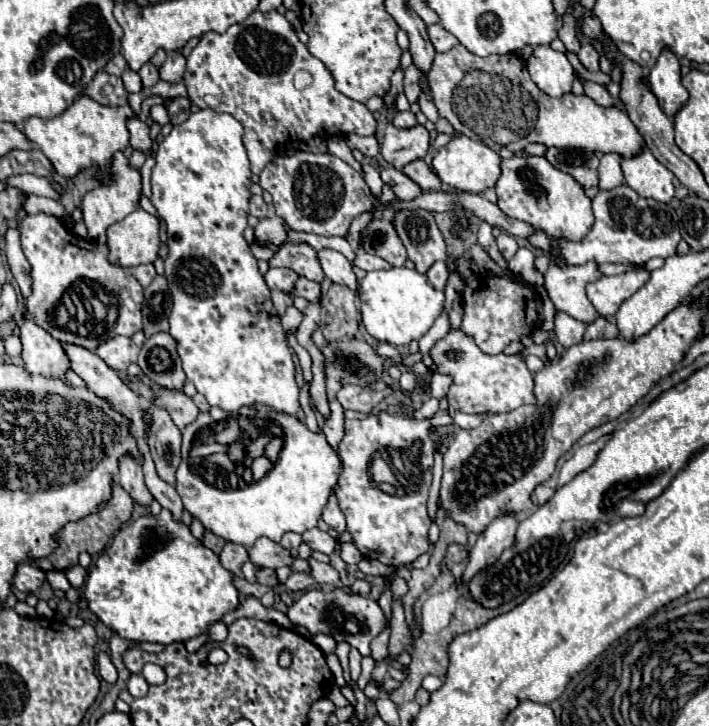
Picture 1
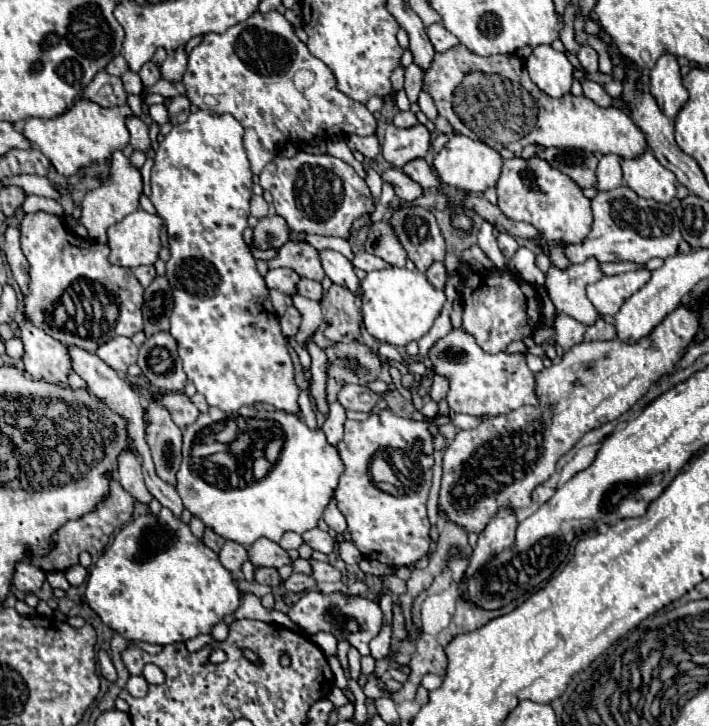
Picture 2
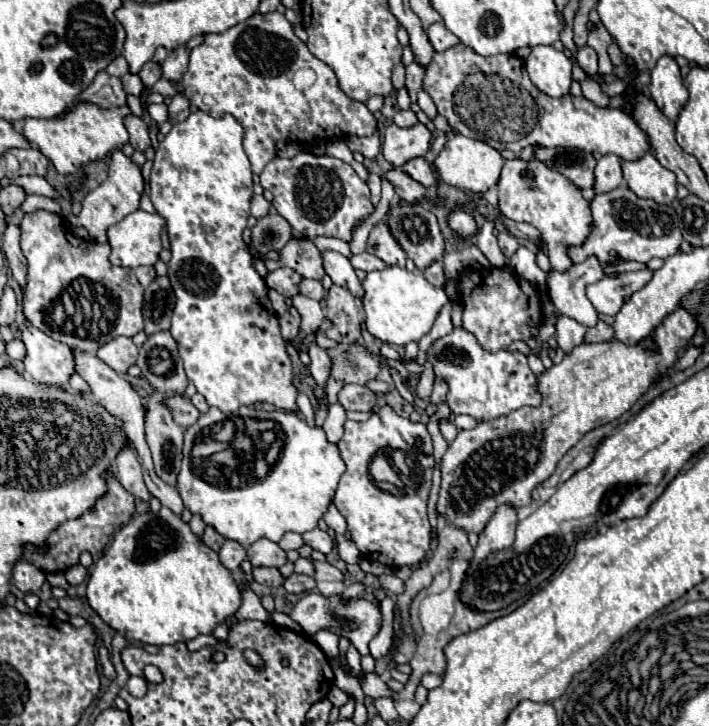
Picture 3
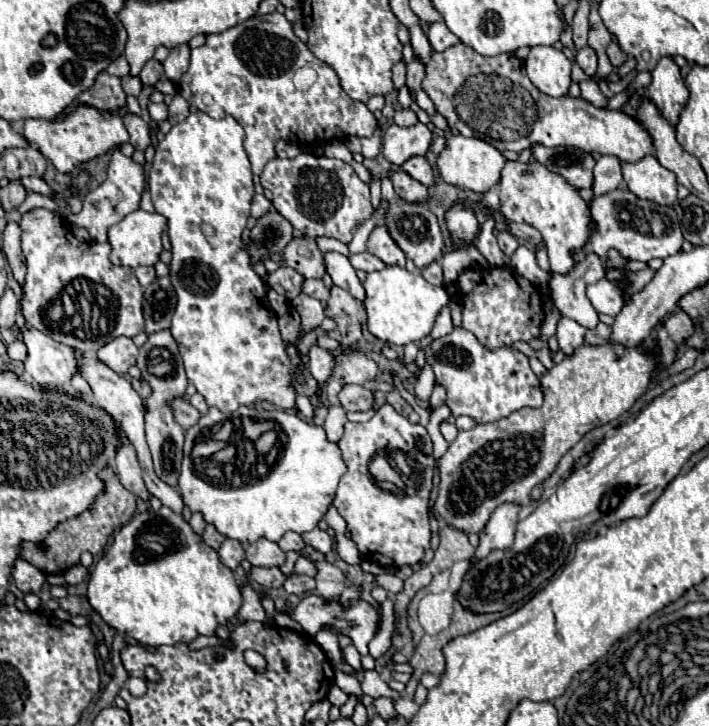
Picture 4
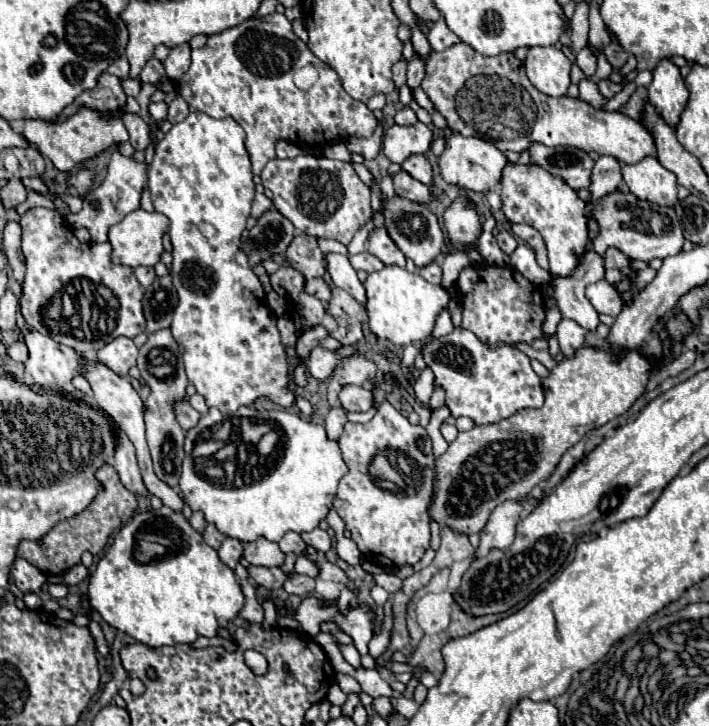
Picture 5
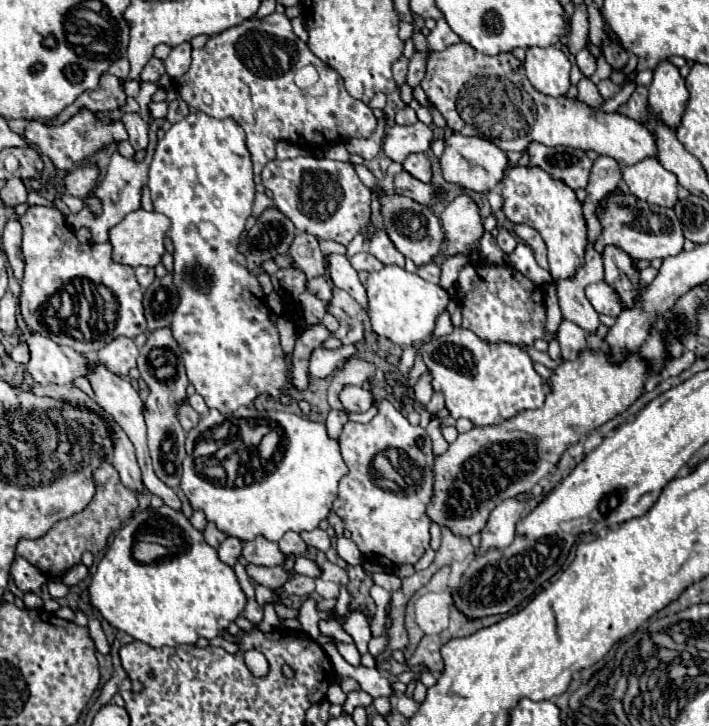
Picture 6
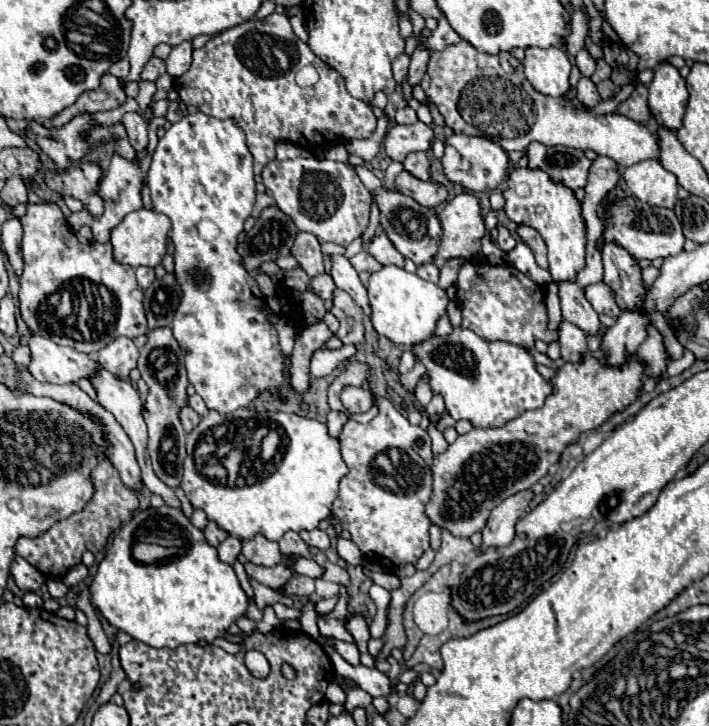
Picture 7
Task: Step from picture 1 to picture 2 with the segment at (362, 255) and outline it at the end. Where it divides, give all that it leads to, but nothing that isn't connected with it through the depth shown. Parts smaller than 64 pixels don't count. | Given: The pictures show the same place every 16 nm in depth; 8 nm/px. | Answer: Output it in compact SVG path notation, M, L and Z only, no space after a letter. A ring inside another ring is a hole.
M368 252L356 254L356 256L352 258L352 266L354 266L354 268L362 268L362 270L366 270L366 272L388 268L388 264L386 264L384 260L380 260L378 256L372 256L372 254L368 254Z

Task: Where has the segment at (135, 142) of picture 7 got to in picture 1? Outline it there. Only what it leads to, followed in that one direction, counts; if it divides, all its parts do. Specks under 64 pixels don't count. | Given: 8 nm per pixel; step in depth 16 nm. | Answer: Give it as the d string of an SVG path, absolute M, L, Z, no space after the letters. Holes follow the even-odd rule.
M128 118L128 132L130 132L130 146L134 150L140 150L144 154L148 154L148 150L152 148L152 140L150 140L150 128L146 122L142 122L140 118Z

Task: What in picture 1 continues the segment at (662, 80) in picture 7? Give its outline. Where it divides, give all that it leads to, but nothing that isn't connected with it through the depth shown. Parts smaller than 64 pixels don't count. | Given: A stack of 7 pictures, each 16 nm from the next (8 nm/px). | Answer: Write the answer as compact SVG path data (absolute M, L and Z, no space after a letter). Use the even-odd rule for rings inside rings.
M664 50L650 70L650 92L658 98L658 104L668 118L674 118L688 100L688 90L682 86L680 78L678 56Z

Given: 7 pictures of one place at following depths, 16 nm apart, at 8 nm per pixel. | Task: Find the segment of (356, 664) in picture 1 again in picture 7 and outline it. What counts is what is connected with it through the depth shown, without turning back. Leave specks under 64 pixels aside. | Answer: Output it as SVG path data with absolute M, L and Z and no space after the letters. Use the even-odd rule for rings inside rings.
M330 638L332 640L332 646L336 648L336 652L350 664L360 664L360 652L356 648L356 644L352 642L342 642L342 640L336 640L336 638Z

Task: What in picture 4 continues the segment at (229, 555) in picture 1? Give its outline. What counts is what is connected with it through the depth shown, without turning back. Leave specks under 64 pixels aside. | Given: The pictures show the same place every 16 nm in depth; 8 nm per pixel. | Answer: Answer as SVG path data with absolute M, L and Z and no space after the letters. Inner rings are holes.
M226 538L218 550L218 556L230 570L236 570L236 566L244 560L244 548L238 540Z

